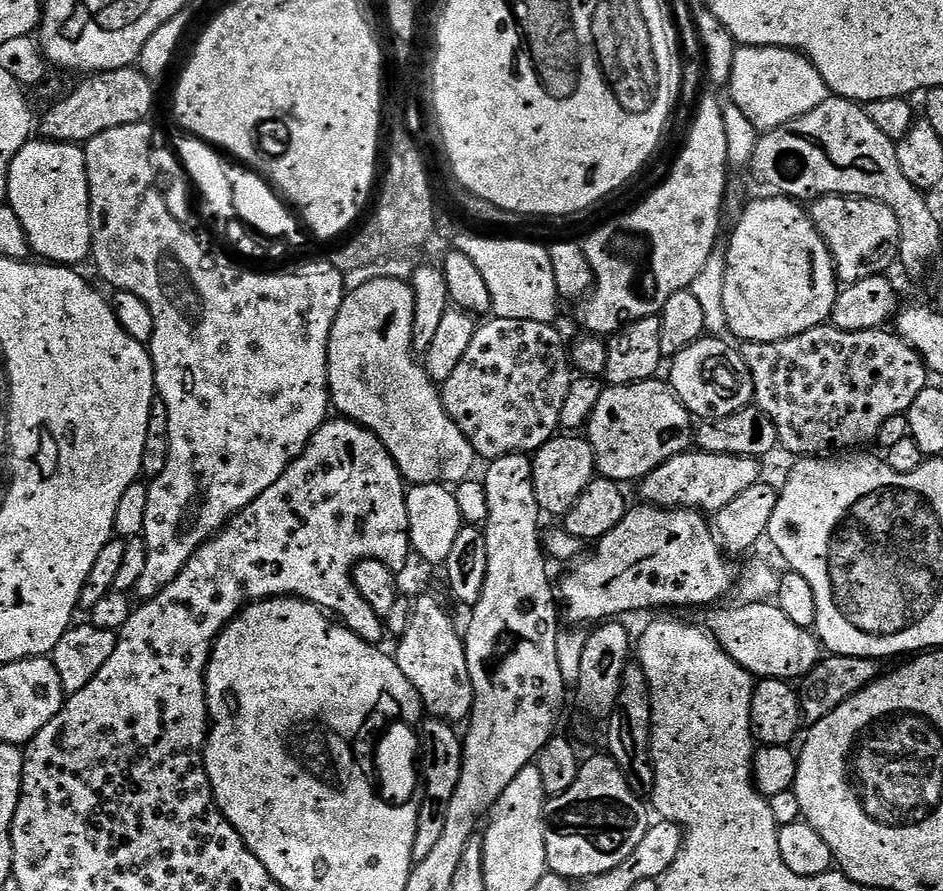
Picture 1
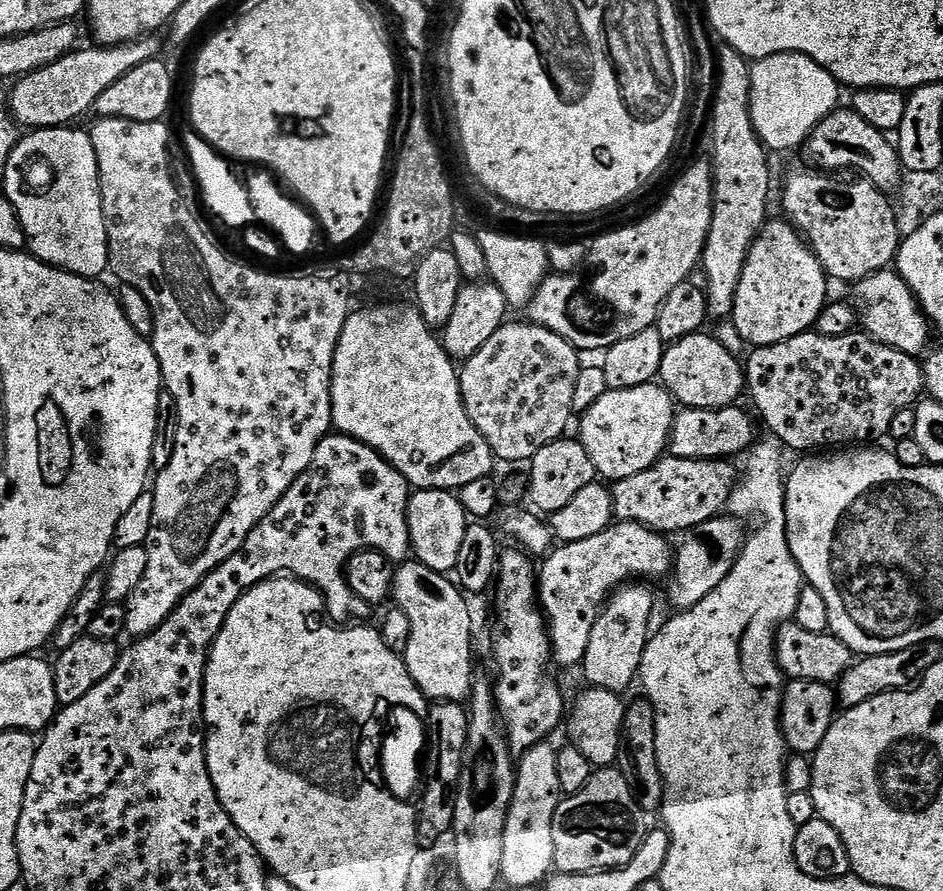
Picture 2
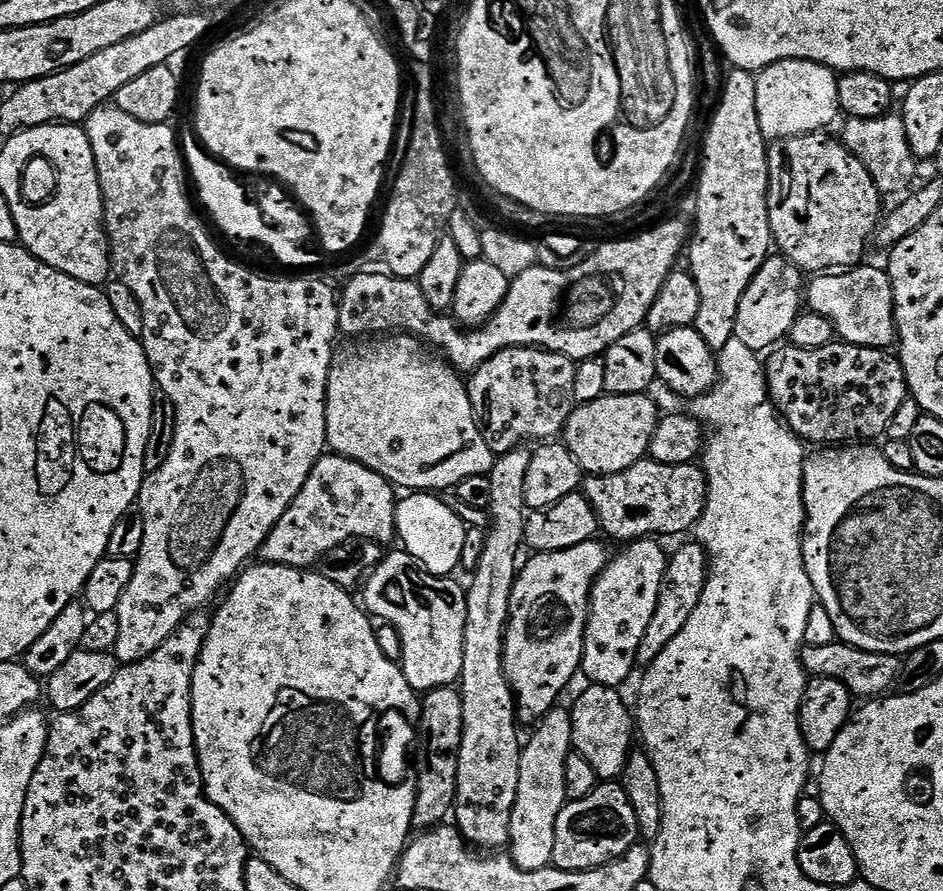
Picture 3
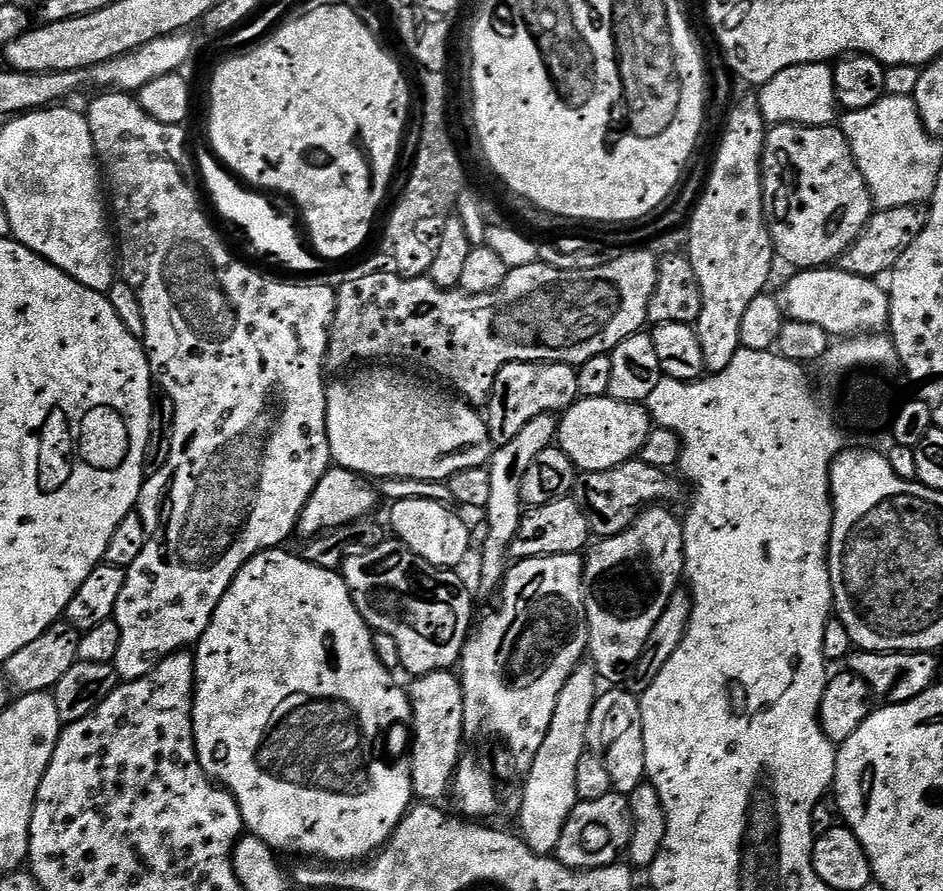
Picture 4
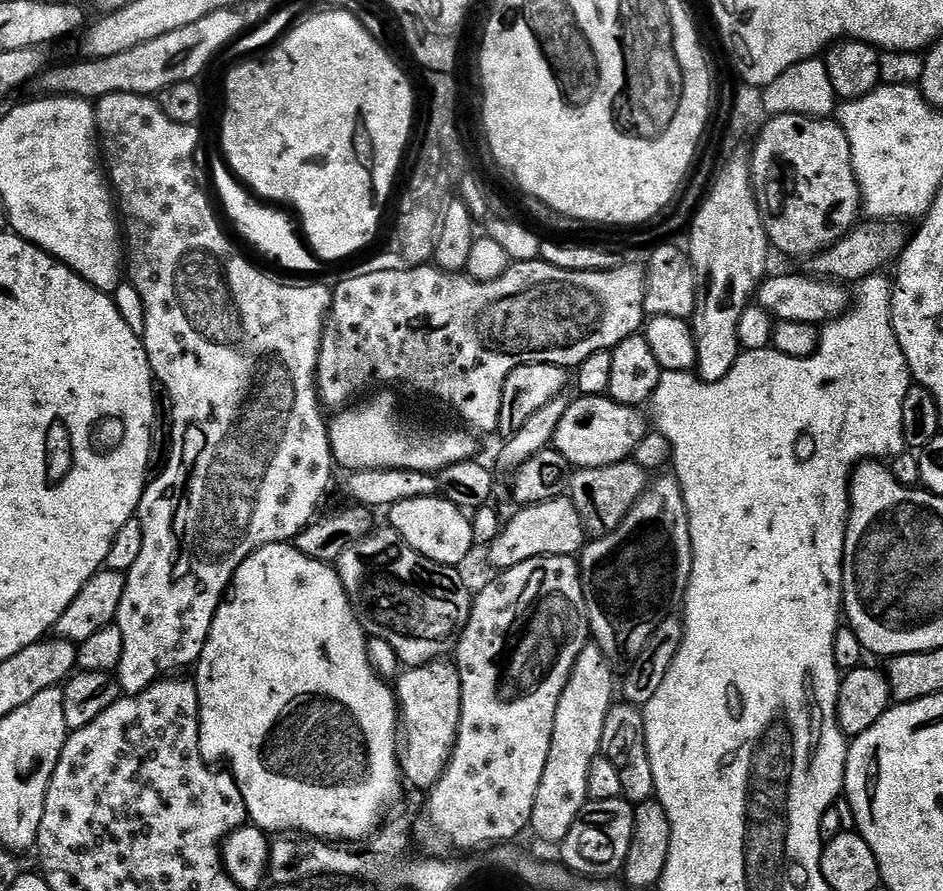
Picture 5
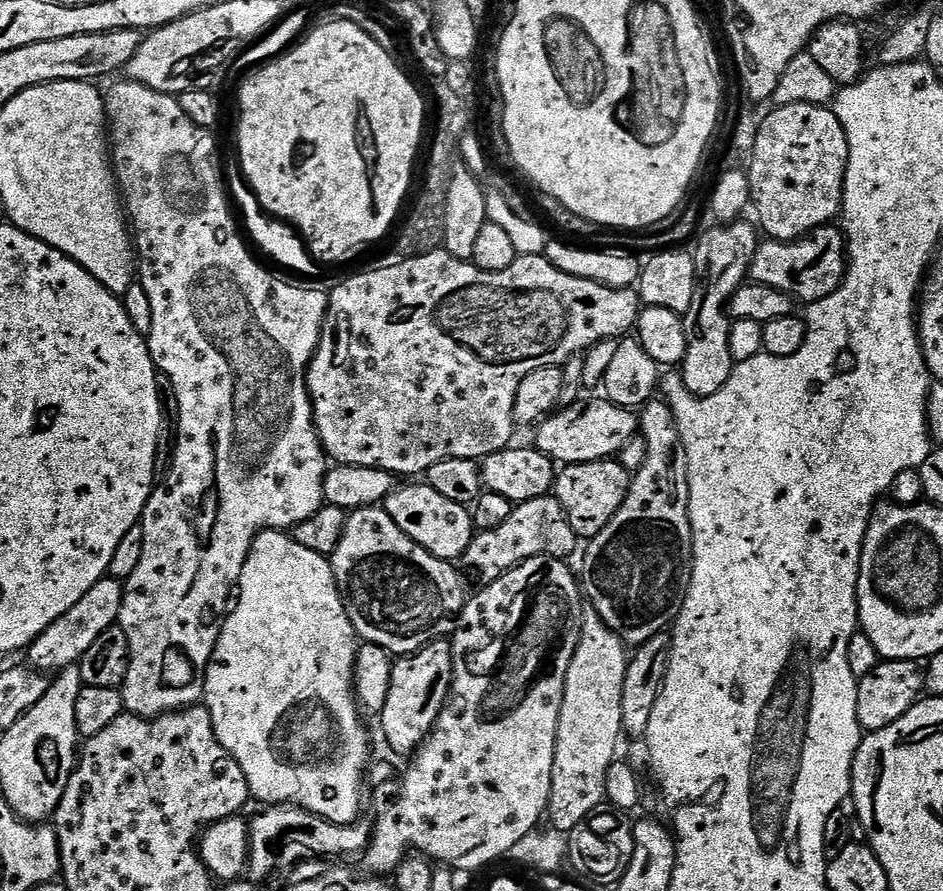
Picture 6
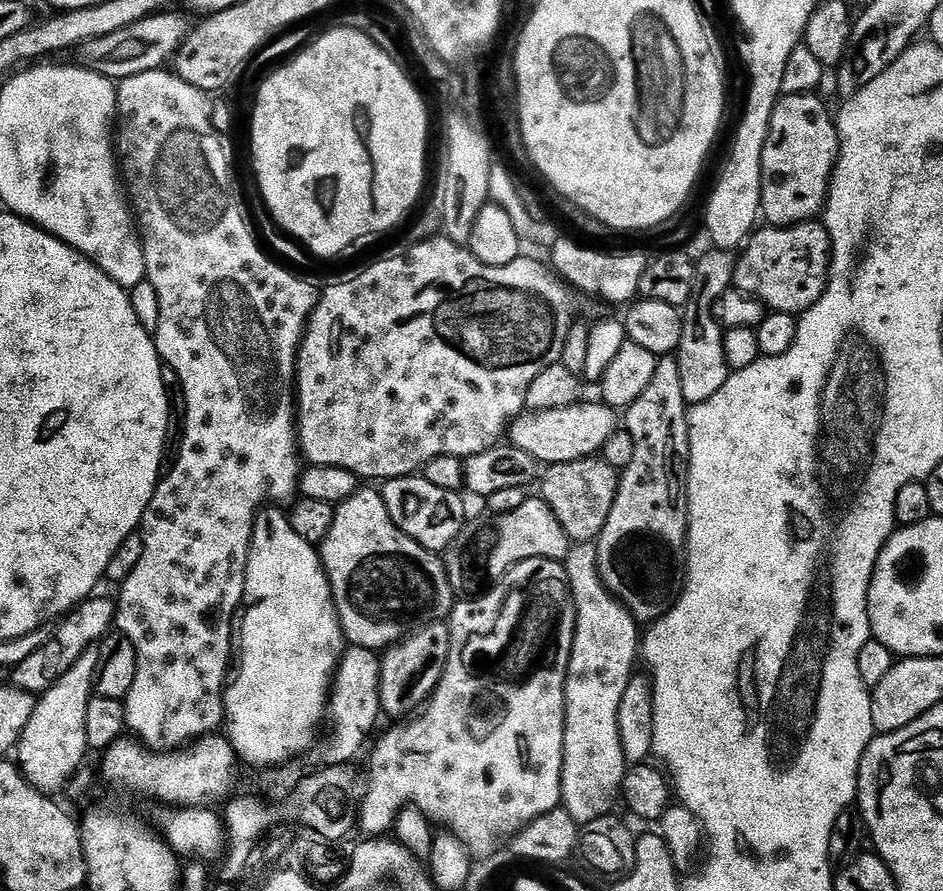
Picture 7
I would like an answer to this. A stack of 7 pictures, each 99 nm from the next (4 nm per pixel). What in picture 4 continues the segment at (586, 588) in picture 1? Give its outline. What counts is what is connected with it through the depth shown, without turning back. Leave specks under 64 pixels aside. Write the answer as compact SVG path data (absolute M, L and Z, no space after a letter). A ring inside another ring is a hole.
M558 554L517 560L504 573L504 583L499 589L500 608L479 617L464 653L460 656L458 675L464 686L464 731L469 737L485 732L504 740L506 747L521 766L534 762L546 730L550 730L550 718L554 718L554 706L558 706L558 694L570 678L573 670L581 667L588 650L588 615L584 601L584 556Z

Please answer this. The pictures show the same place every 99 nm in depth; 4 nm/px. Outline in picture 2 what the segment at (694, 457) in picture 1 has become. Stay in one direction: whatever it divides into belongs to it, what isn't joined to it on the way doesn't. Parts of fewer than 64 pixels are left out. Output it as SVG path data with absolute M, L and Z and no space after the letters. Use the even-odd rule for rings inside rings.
M665 455L663 458L656 461L654 466L650 466L646 470L642 470L642 474L630 474L630 478L622 478L615 481L611 485L612 493L612 511L615 519L620 522L631 522L641 524L647 528L653 528L655 532L661 534L669 534L668 532L676 532L675 534L683 534L691 530L694 526L698 526L707 520L713 520L715 516L721 515L727 509L728 499L732 496L732 490L738 483L738 472L731 468L731 463L728 460L687 460L686 458L678 458L677 456Z

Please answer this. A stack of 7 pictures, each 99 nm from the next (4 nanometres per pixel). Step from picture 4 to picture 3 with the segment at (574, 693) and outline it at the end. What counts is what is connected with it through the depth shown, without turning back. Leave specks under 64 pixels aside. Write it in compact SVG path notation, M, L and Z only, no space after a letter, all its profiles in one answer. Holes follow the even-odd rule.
M555 707L539 721L536 733L527 737L520 754L518 794L510 818L510 854L522 870L542 870L552 864L556 852L558 814L568 803L566 760L572 747L572 713Z

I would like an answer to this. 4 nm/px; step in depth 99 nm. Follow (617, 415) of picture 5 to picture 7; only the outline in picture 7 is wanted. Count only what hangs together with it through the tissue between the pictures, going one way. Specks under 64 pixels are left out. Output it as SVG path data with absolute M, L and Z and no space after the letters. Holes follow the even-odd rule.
M603 402L571 404L562 410L525 411L512 421L506 436L511 447L524 450L541 465L561 464L595 457L606 438L618 431L618 416Z

